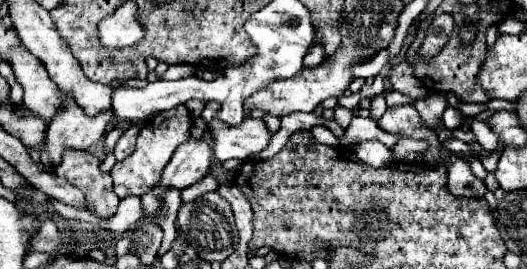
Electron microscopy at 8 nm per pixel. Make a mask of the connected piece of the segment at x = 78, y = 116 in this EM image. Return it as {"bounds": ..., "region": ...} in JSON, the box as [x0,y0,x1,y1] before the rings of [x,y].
{"bounds":[41,96,113,168],"region":[[[65,96],[65,108],[49,122],[49,136],[41,150],[41,164],[57,168],[65,150],[89,150],[105,134],[107,124],[113,122],[113,110],[89,118],[75,102]]]}

